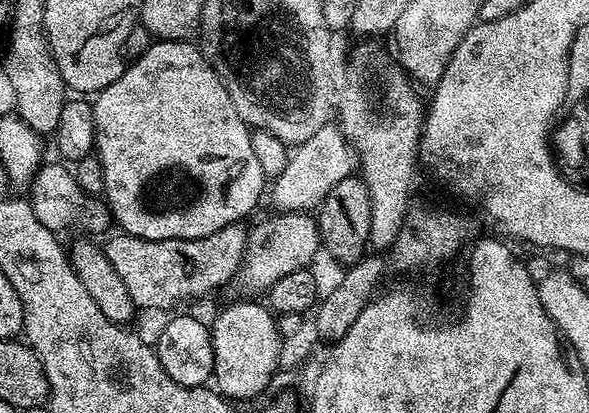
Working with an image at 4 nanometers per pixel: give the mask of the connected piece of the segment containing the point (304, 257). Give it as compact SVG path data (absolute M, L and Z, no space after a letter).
M311 212L302 213L280 213L268 225L268 234L264 242L253 248L244 258L240 267L238 282L244 289L260 289L266 291L282 275L290 275L290 271L308 269L311 261L315 259L316 252L321 251L322 242L320 228L317 225L317 218Z

